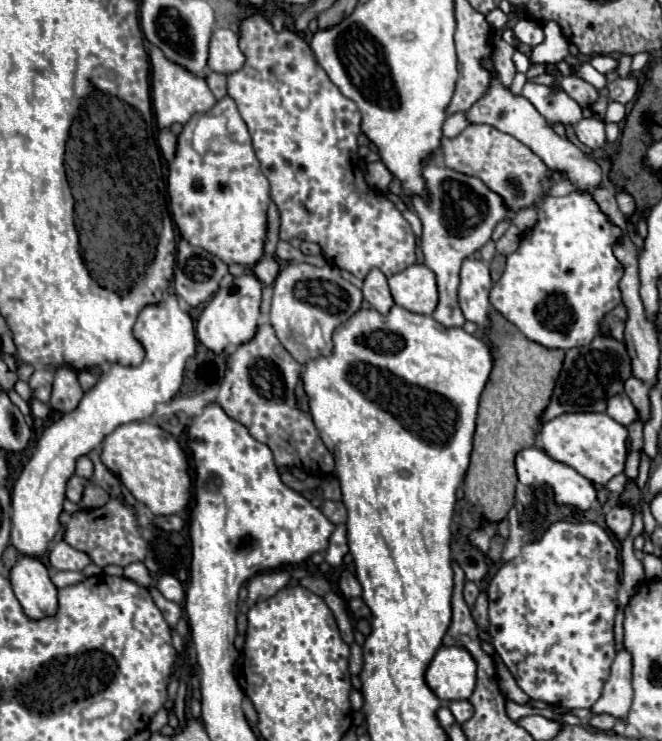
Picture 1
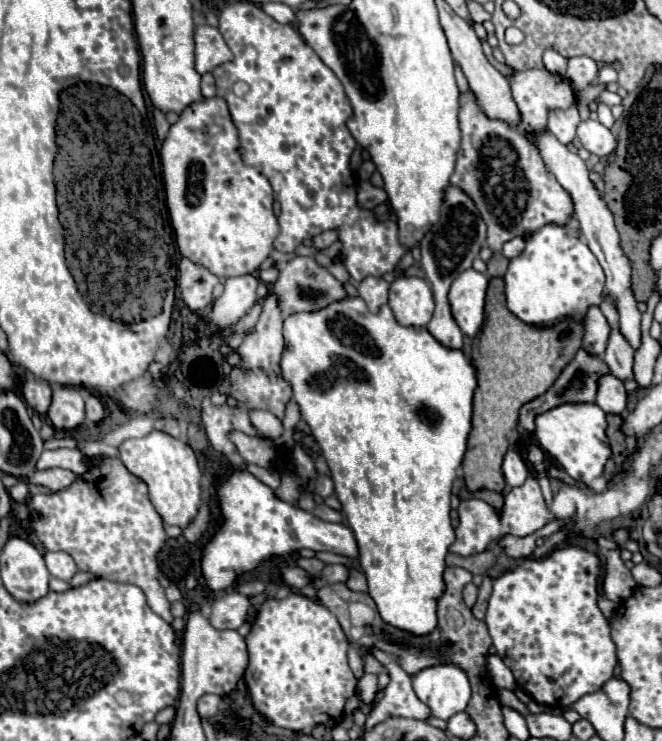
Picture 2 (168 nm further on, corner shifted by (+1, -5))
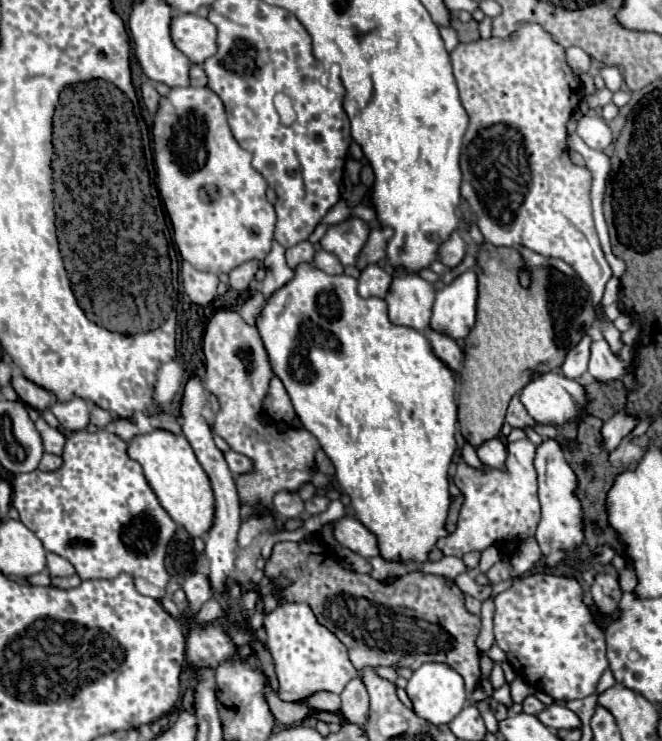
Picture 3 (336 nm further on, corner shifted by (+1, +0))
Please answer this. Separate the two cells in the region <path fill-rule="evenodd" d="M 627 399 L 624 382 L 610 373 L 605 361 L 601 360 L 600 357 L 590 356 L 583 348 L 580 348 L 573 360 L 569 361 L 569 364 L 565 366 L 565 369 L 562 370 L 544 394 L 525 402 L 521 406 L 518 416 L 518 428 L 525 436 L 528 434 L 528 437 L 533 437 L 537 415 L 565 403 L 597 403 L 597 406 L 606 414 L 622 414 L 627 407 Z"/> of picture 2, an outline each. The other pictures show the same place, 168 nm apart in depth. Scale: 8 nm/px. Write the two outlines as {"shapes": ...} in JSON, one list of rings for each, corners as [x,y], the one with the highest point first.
{"shapes":[[[[583,348],[577,351],[577,354],[573,357],[573,360],[569,361],[569,364],[565,366],[558,378],[553,382],[550,388],[541,394],[525,402],[521,409],[519,409],[518,416],[518,428],[525,434],[525,436],[533,437],[533,431],[535,430],[535,419],[538,414],[543,414],[556,408],[557,406],[565,403],[595,403],[597,395],[597,379],[600,379],[601,375],[610,373],[609,367],[605,364],[604,360],[600,357],[590,356]]],[[[612,373],[597,379],[595,403],[606,414],[622,414],[627,407],[627,390],[624,382]]]]}

